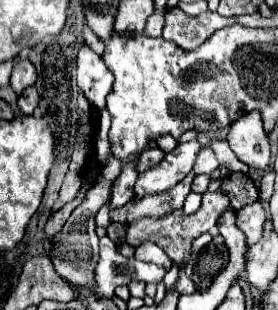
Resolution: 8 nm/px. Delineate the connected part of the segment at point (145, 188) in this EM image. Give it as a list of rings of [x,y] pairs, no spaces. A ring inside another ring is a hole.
[[[188,141],[188,143],[180,143],[174,151],[166,153],[160,165],[140,173],[134,185],[134,197],[142,199],[144,195],[154,195],[172,189],[192,171],[198,151],[200,151],[200,143]]]

